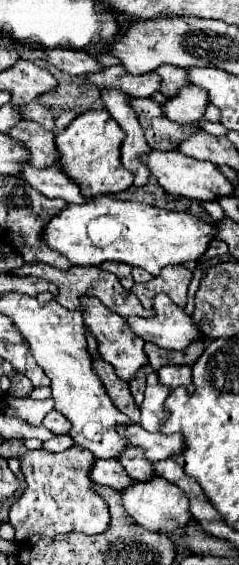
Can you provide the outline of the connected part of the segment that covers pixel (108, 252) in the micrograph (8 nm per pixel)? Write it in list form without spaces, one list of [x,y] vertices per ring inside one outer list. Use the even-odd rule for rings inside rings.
[[[96,197],[86,205],[68,205],[60,215],[52,217],[44,229],[44,243],[62,253],[72,265],[100,265],[104,261],[120,261],[140,267],[154,277],[168,265],[198,261],[216,239],[216,225],[192,217],[188,213],[168,211],[134,201],[118,201],[112,197]]]

